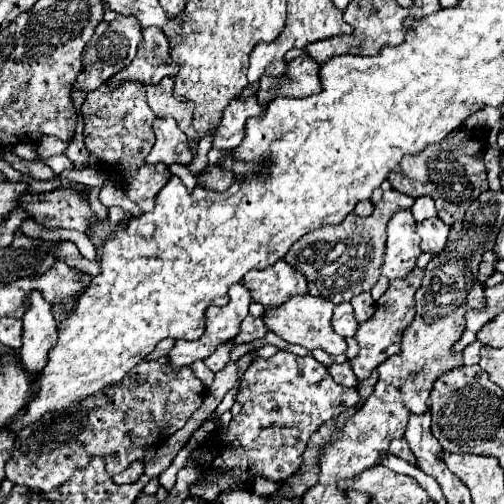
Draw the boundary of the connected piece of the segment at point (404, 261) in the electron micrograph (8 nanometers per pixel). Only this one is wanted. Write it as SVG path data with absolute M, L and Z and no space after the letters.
M400 210L388 222L388 242L386 242L386 258L380 268L382 276L394 280L404 278L420 256L420 238L414 232L416 220L410 210Z

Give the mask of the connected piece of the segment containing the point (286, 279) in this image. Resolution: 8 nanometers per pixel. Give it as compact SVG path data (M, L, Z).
M284 260L272 264L272 268L248 272L242 284L250 290L252 300L260 302L264 308L276 308L284 304L288 296L308 292L304 274L288 266Z

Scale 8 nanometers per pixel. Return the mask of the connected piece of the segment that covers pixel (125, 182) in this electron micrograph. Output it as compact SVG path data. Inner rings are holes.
M106 80L100 84L100 88L88 92L80 112L84 116L84 146L98 158L100 170L112 172L112 180L120 182L126 196L140 206L140 214L150 212L160 188L164 188L164 184L170 180L170 170L166 164L146 164L146 156L154 144L154 132L150 126L156 116L146 104L144 86L136 82L124 82L110 90Z

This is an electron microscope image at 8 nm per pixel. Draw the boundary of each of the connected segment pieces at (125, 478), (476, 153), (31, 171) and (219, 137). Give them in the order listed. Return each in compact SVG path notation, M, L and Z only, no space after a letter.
M134 462L134 464L130 464L128 470L116 474L112 480L116 484L132 484L132 482L136 482L142 476L142 472L144 472L144 464L142 462Z
M462 124L456 128L456 132L448 134L440 144L432 144L424 148L424 152L418 152L416 156L404 156L400 160L400 170L394 170L388 174L392 188L398 192L404 192L412 198L418 196L432 196L436 202L438 216L444 222L460 220L460 192L462 192L462 218L472 204L484 190L488 190L488 178L486 178L486 166L484 166L484 150L488 128L470 128Z
M4 152L4 160L6 160L14 170L18 170L18 172L22 172L22 174L28 174L28 176L32 176L32 178L36 178L36 180L46 182L46 180L54 180L54 178L56 178L56 174L52 172L52 168L48 168L44 162L26 162L26 160L18 158L18 156L12 154L12 152Z
M256 96L250 98L234 98L230 106L224 110L222 122L214 136L214 148L218 150L234 150L244 138L244 122L250 116L260 114L264 105L258 102Z

